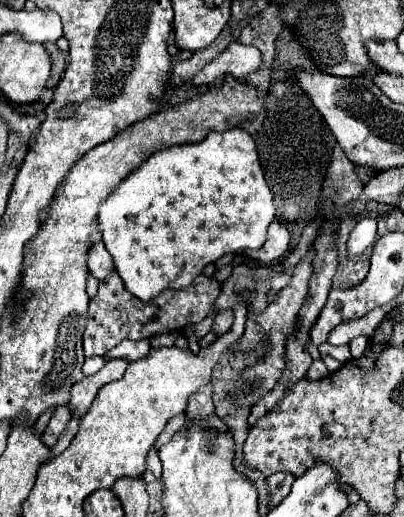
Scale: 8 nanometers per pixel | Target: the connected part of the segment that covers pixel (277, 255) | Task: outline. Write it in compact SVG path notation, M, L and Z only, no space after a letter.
M274 220L268 226L268 240L266 240L266 244L258 250L258 260L262 264L266 264L266 266L278 264L286 256L288 248L290 248L290 232L286 230L284 222Z

